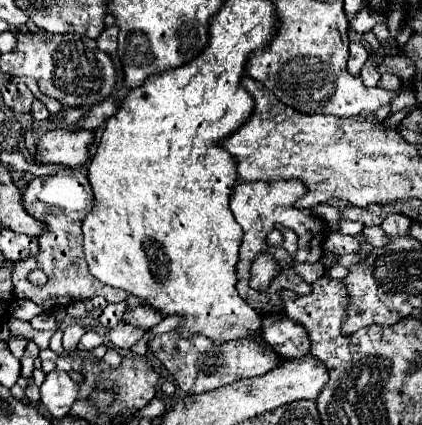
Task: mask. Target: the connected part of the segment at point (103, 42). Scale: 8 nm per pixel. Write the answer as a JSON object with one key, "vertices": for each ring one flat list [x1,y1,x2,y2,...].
{"vertices":[[114,25,114,27,106,27,102,33,100,33,100,37,96,39,96,43,98,43,98,49,100,51,104,51,104,53,114,53,116,51,116,37,118,37,118,27]]}

